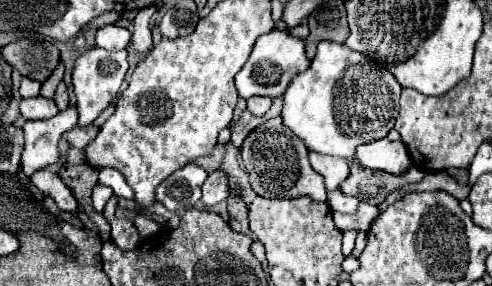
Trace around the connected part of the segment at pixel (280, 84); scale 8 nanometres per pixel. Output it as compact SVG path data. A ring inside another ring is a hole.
M272 29L270 33L258 37L250 59L236 75L236 89L242 99L250 99L252 95L280 97L286 91L292 77L306 71L308 67L310 67L310 61L304 51L304 39L298 39L284 29Z

